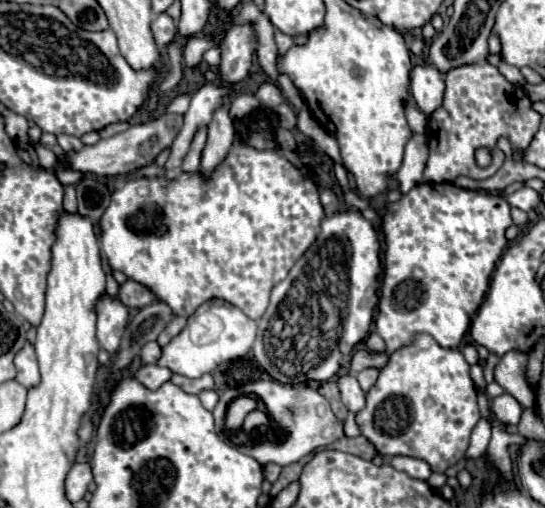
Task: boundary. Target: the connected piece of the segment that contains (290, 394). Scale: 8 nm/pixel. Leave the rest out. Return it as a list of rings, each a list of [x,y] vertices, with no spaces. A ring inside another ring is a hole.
[[[275,379],[251,381],[251,383],[245,383],[241,386],[229,387],[219,397],[217,407],[213,409],[215,427],[217,427],[217,417],[225,413],[225,399],[239,397],[239,395],[257,395],[265,403],[271,427],[275,429],[271,441],[263,441],[263,443],[241,447],[243,453],[247,453],[249,457],[257,459],[261,465],[277,463],[277,465],[285,467],[285,465],[295,463],[301,457],[313,453],[315,449],[325,447],[325,445],[337,441],[339,437],[343,437],[343,425],[337,421],[337,417],[333,415],[327,399],[323,395],[319,395],[309,385],[285,385],[285,383],[277,383]]]

